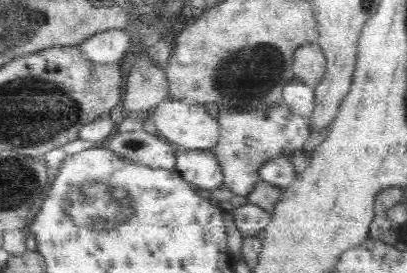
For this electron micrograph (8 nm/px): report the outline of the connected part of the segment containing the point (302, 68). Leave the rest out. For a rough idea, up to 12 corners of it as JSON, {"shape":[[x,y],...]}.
{"shape":[[318,42],[294,51],[295,79],[313,89],[326,73],[326,57]]}

